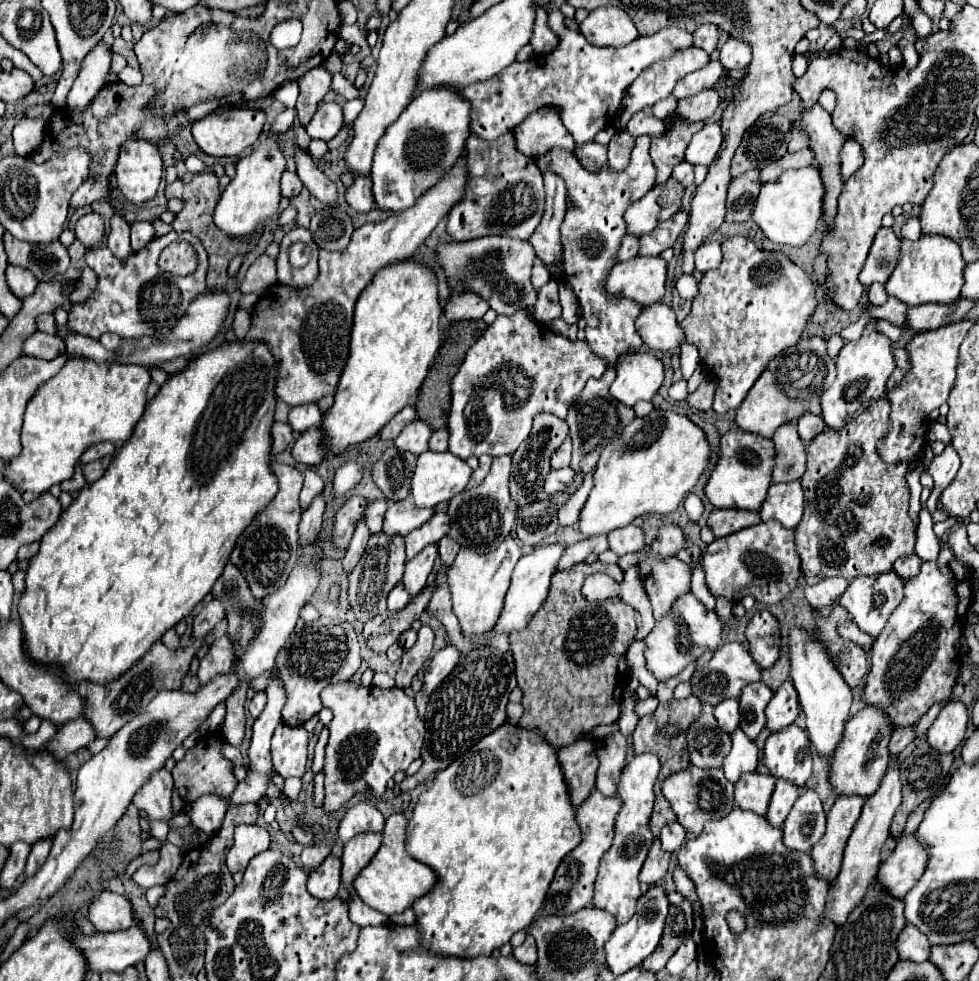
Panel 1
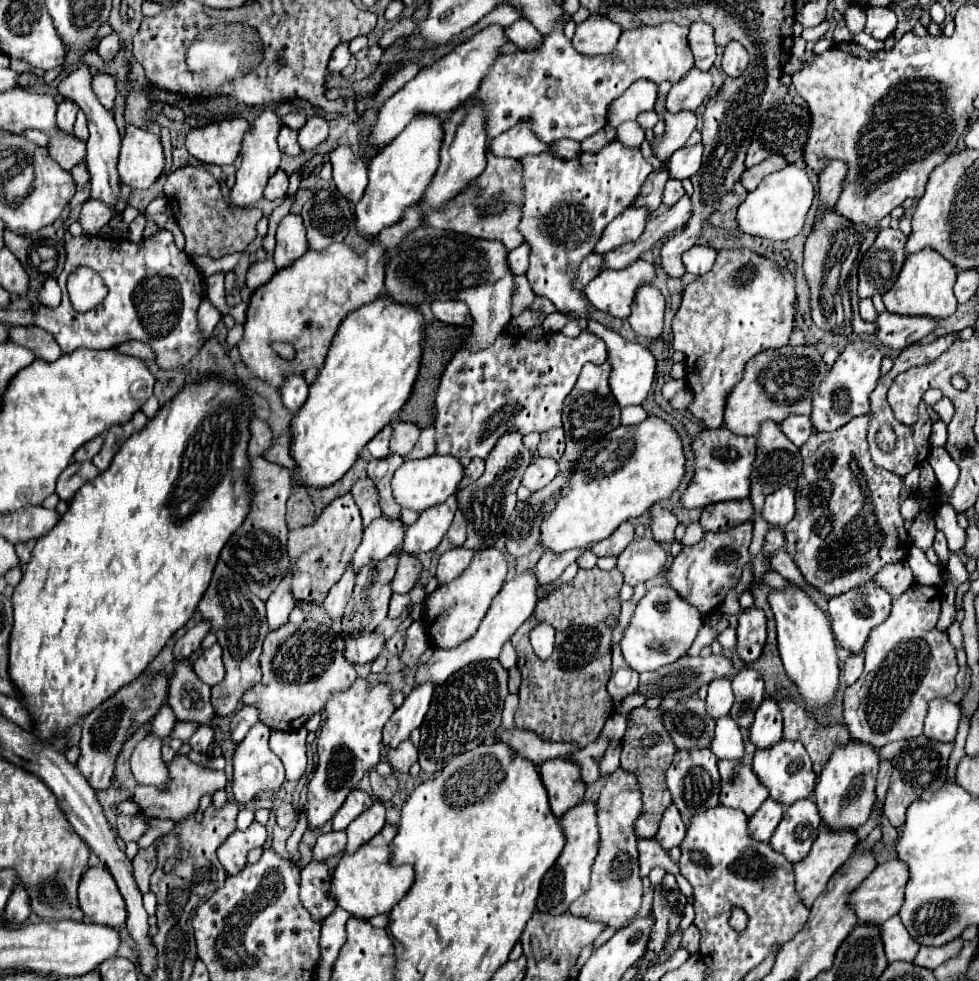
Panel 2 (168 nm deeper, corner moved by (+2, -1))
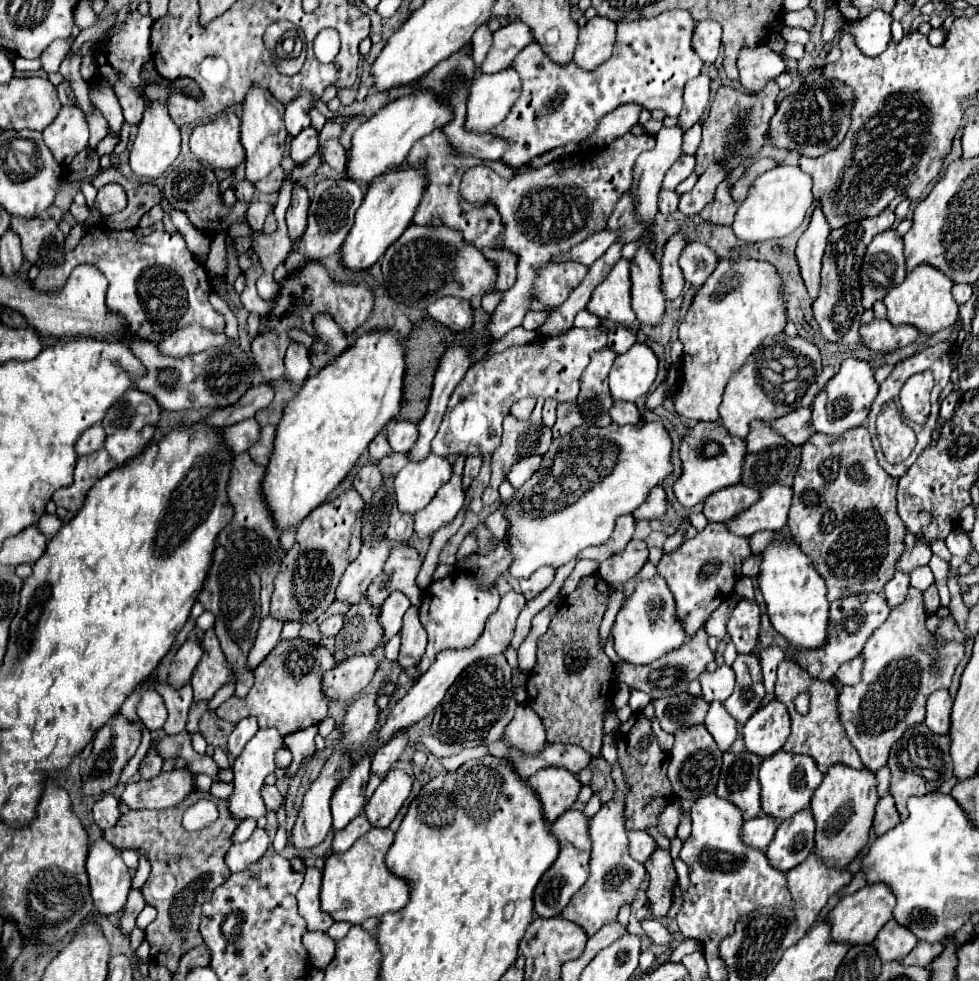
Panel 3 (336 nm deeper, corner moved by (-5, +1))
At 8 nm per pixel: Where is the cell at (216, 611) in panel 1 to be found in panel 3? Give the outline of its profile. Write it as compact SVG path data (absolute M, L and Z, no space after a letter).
M187 639L181 649L177 651L171 667L169 667L169 681L175 689L183 687L185 683L189 683L193 671L195 671L195 665L199 663L203 655L203 649L201 649L201 643L195 641L195 639Z

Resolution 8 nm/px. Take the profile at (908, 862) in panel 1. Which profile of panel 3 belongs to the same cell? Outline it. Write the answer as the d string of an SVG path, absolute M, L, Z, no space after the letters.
M867 883L857 893L843 897L829 911L827 921L831 921L831 937L835 937L835 941L845 941L851 945L873 943L879 929L893 917L893 909L895 909L895 895L889 889L885 889L883 883L875 883L875 885Z

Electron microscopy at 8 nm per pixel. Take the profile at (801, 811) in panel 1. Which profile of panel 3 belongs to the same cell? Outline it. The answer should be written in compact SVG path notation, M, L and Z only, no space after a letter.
M803 809L803 813L797 813L795 817L783 821L777 827L777 833L769 843L765 855L775 869L789 871L801 861L805 861L807 855L815 849L813 835L815 821L811 817L811 811Z

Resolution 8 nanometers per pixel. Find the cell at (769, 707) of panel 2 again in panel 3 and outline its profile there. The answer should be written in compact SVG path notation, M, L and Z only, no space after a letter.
M777 699L771 705L761 707L743 727L745 747L759 755L769 757L779 751L789 737L789 713Z

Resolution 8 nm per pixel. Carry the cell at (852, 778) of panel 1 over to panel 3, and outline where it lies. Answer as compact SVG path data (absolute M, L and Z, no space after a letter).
M843 763L833 765L823 777L823 783L815 789L809 805L817 823L815 853L823 857L829 865L847 867L851 859L867 845L877 799L879 797L875 773L871 773L867 767L851 769Z

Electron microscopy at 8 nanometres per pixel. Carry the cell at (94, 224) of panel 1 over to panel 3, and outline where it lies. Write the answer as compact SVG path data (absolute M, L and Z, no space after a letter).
M117 183L101 187L99 193L97 193L97 199L95 199L95 205L97 205L97 209L101 211L103 217L109 217L113 213L123 211L125 205L127 205L127 197L125 197L123 187L117 185Z

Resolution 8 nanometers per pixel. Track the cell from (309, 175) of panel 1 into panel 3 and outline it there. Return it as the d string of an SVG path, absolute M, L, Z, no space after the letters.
M303 93L299 99L295 99L293 103L287 105L285 109L285 127L289 137L295 137L299 131L303 131L305 127L311 125L311 119L307 115L307 109L313 107L313 99L309 93Z

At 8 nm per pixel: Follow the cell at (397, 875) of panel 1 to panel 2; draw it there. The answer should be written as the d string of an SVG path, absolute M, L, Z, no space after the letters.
M386 825L378 835L364 843L364 847L360 845L356 853L344 853L332 873L328 891L330 899L334 899L338 907L356 919L370 919L374 915L388 913L414 883L414 869L410 865L394 867L388 861L388 843L394 839L394 835L396 827Z

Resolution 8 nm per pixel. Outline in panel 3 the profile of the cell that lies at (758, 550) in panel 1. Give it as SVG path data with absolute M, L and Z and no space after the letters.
M709 523L695 539L685 541L681 547L661 557L657 571L675 595L677 615L685 625L687 637L693 637L701 627L705 627L711 613L725 601L725 597L731 595L741 575L741 565L749 557L749 537L731 533L723 523Z

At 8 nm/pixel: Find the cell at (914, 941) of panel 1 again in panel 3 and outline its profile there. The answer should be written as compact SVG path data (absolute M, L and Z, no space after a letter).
M891 919L879 931L873 945L883 961L899 961L911 953L911 949L915 949L917 937L909 929L903 929L895 919Z

